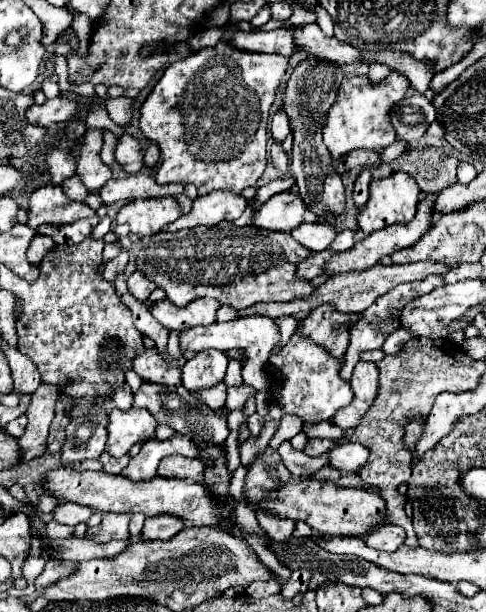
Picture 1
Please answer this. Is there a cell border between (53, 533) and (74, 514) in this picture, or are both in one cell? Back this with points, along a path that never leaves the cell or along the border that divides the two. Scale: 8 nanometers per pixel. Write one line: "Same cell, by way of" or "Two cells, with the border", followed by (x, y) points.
Two cells, with the border (54, 520), (56, 520), (56, 523), (62, 525), (74, 526)

